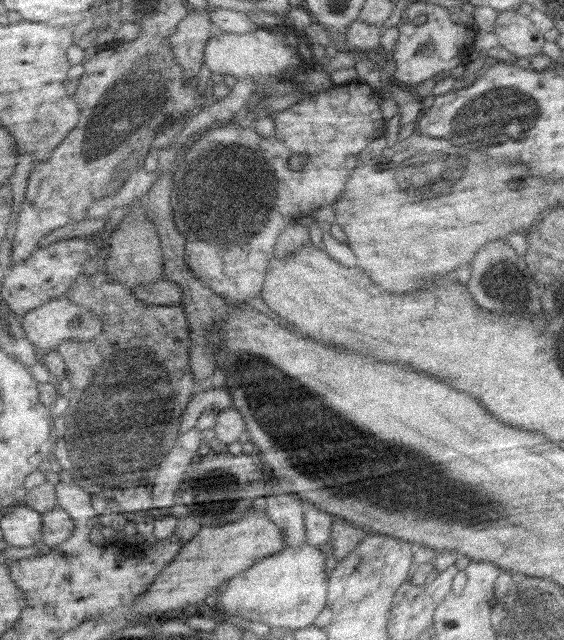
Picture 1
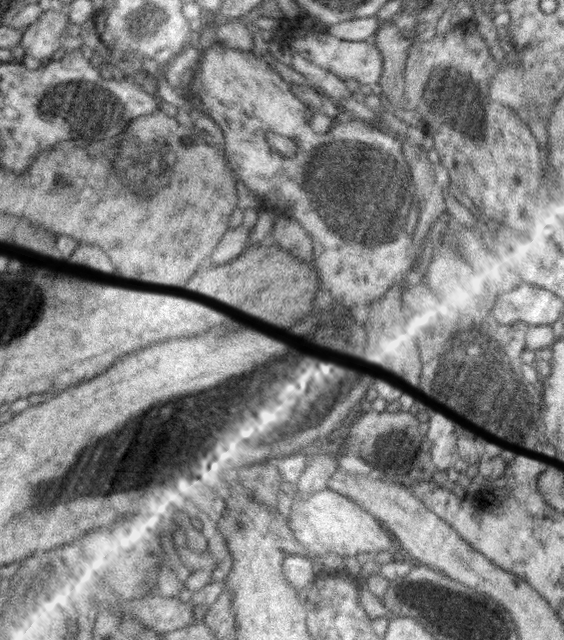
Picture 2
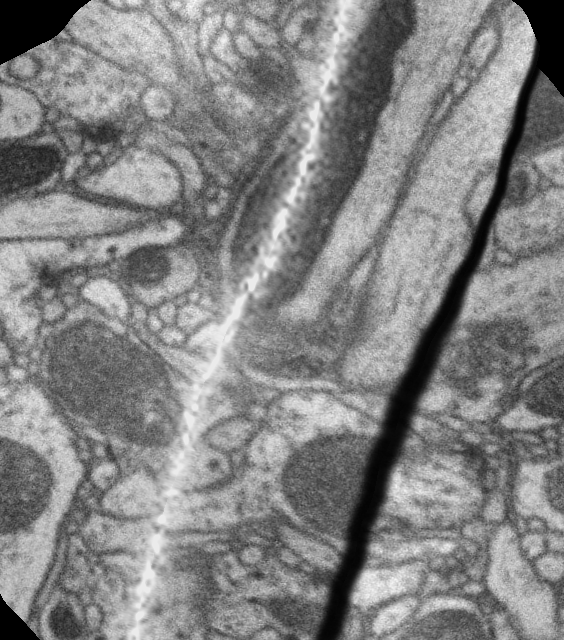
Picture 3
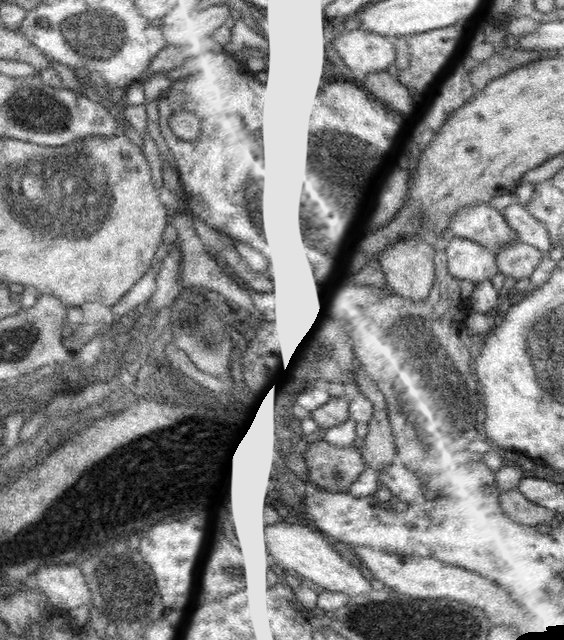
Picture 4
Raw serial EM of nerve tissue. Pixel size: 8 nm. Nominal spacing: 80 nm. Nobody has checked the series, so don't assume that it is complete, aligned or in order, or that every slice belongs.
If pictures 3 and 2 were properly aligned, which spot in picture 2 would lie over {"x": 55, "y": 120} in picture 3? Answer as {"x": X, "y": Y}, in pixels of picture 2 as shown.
{"x": 382, "y": 617}

